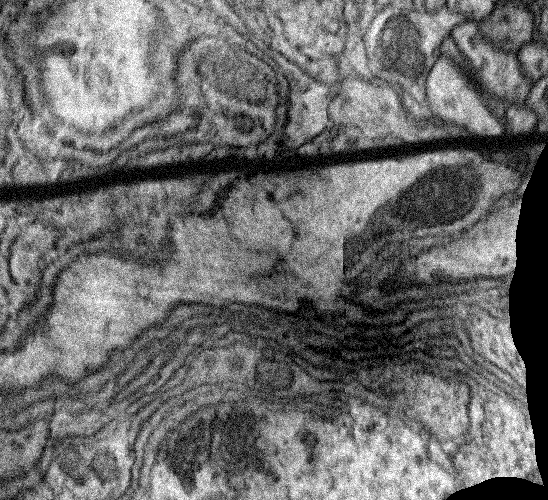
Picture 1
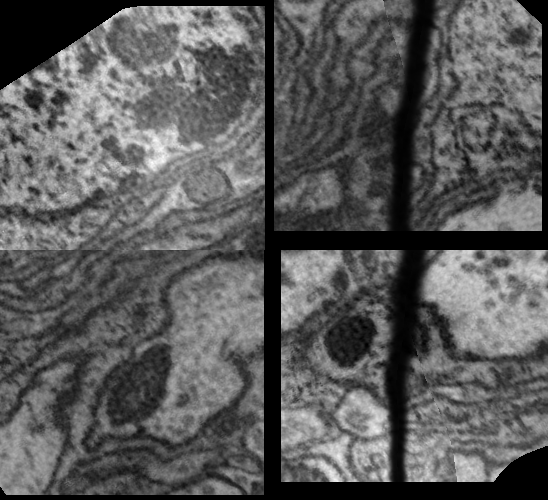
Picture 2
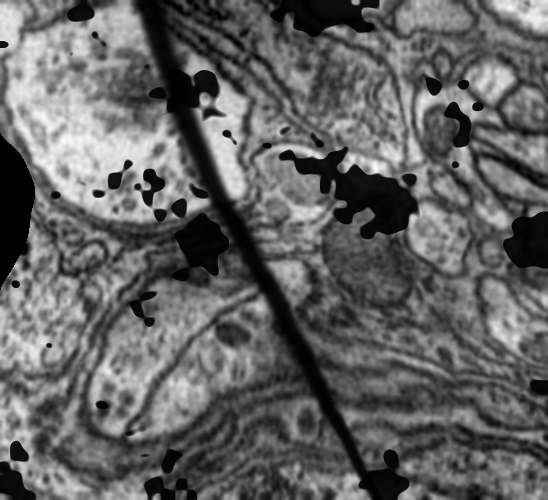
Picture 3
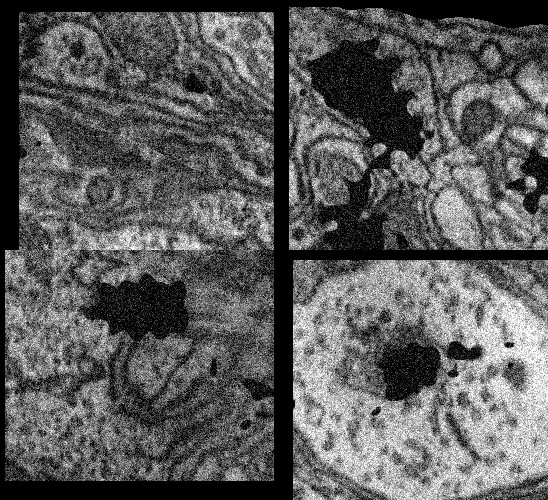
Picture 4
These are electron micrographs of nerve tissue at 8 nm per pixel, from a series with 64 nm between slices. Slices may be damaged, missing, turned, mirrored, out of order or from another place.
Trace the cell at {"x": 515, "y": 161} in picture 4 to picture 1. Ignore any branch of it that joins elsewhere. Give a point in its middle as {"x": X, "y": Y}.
{"x": 448, "y": 96}

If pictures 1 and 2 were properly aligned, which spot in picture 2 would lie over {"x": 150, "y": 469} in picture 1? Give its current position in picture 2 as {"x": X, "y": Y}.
{"x": 241, "y": 37}

